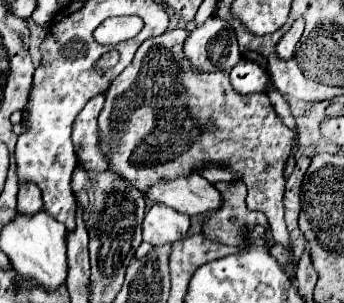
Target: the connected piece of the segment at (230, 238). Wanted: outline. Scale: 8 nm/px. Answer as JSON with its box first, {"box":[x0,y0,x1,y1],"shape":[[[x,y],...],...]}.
{"box":[204,181,272,246],"shape":[[[242,181],[234,183],[216,183],[222,193],[224,205],[204,221],[204,235],[212,241],[229,246],[241,246],[246,243],[252,227],[264,227],[266,237],[272,239],[270,225],[264,213],[250,211],[246,207],[246,185]]]}

